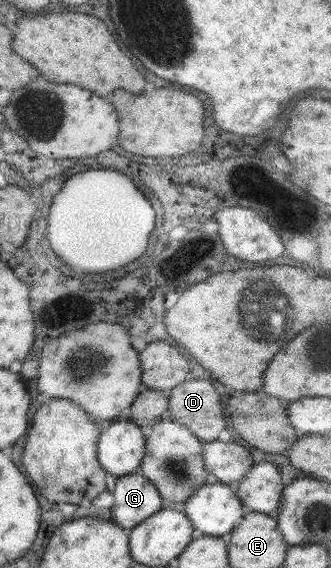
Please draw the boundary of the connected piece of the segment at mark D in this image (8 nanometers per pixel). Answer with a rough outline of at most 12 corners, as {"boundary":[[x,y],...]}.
{"boundary":[[208,381],[169,390],[167,411],[201,444],[226,428]]}

